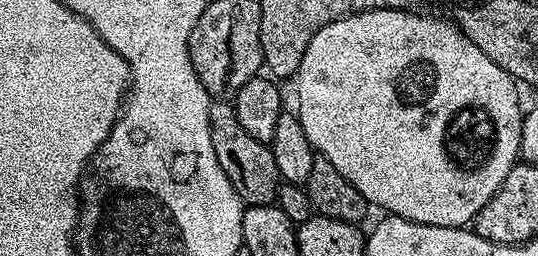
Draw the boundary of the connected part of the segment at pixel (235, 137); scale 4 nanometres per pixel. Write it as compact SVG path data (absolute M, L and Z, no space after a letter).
M217 100L210 105L209 123L211 144L215 144L215 160L219 160L219 168L223 168L227 180L231 180L231 184L237 189L242 203L249 206L272 203L277 193L279 175L270 147L255 140L255 136L251 136L243 129L243 124L239 124L239 116L228 101Z

